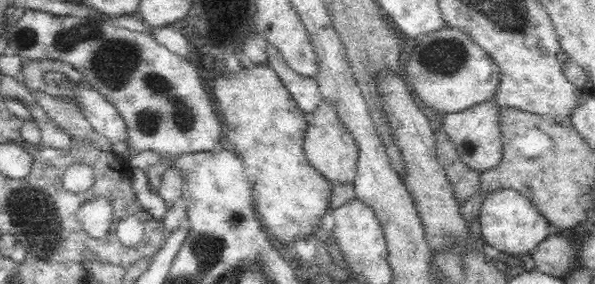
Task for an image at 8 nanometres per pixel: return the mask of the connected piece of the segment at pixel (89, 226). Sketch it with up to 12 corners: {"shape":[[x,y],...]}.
{"shape":[[95,196],[77,210],[89,238],[103,238],[113,222],[115,202]]}

